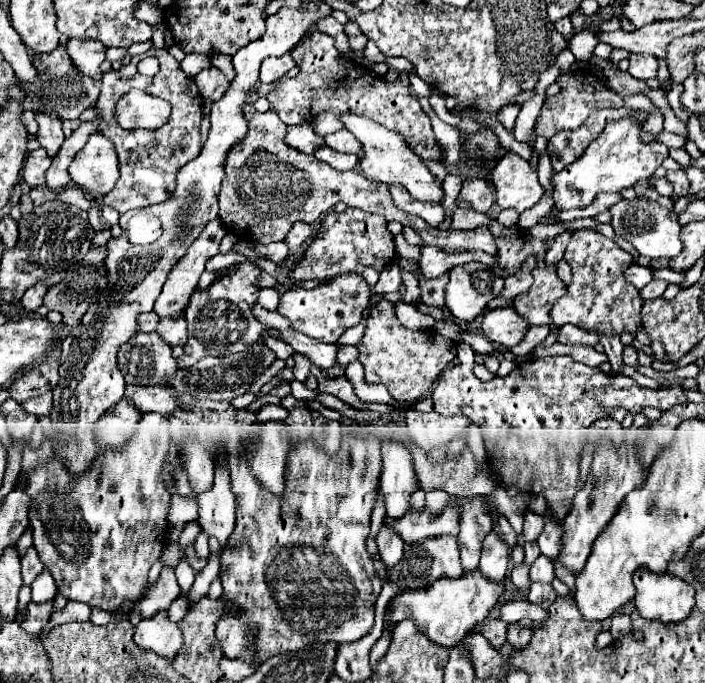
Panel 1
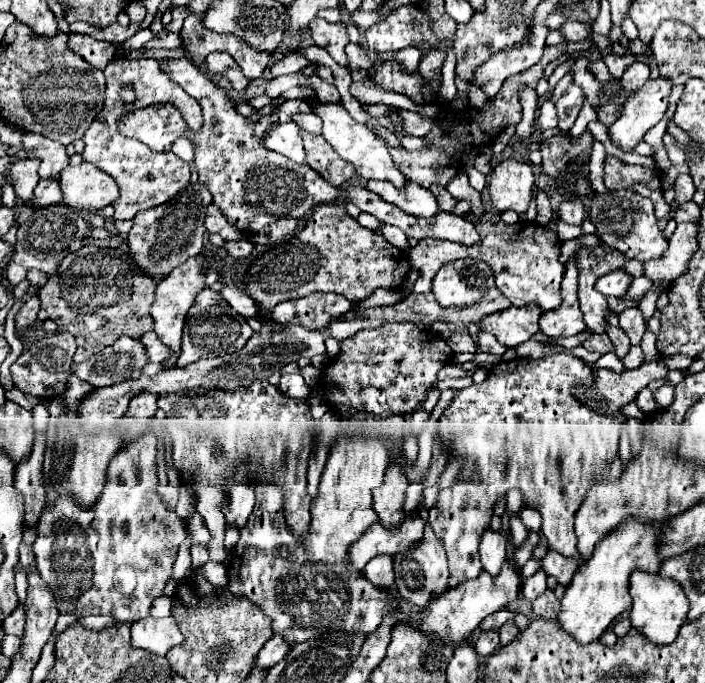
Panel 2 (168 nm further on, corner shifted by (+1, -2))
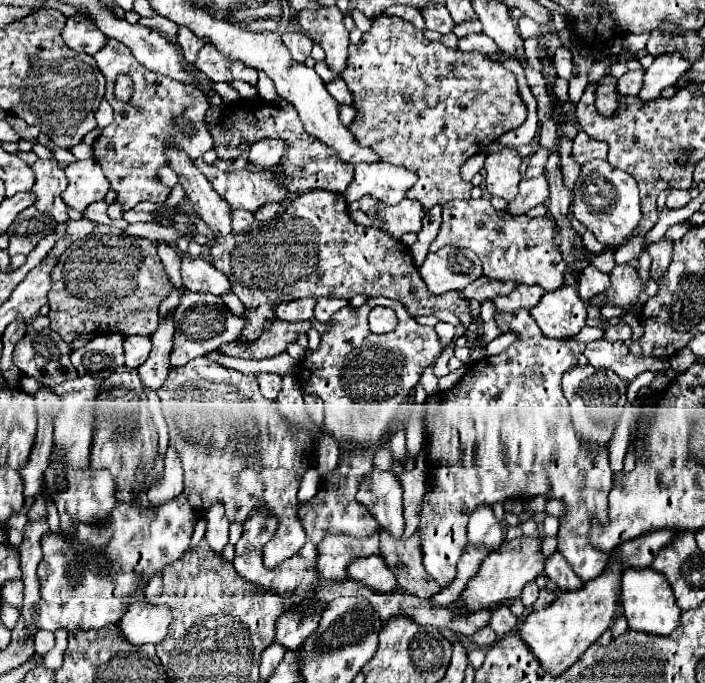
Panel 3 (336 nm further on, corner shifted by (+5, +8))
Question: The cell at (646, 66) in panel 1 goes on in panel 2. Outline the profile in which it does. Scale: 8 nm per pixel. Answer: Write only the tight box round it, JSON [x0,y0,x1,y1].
[621,62,649,92]

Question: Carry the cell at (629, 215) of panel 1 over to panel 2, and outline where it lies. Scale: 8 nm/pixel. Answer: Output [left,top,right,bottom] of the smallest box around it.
[587,188,667,262]

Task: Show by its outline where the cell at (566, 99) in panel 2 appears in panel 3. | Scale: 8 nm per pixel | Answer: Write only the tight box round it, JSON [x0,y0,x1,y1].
[553,78,569,104]

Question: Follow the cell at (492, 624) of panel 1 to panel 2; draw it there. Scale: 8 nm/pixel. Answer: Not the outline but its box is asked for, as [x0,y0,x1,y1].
[475,630,499,658]

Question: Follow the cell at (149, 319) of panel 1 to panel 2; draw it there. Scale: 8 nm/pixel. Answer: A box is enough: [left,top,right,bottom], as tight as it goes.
[39,246,161,362]

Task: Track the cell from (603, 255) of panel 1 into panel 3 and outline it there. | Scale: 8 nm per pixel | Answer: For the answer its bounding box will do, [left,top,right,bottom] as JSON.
[529,286,585,338]

